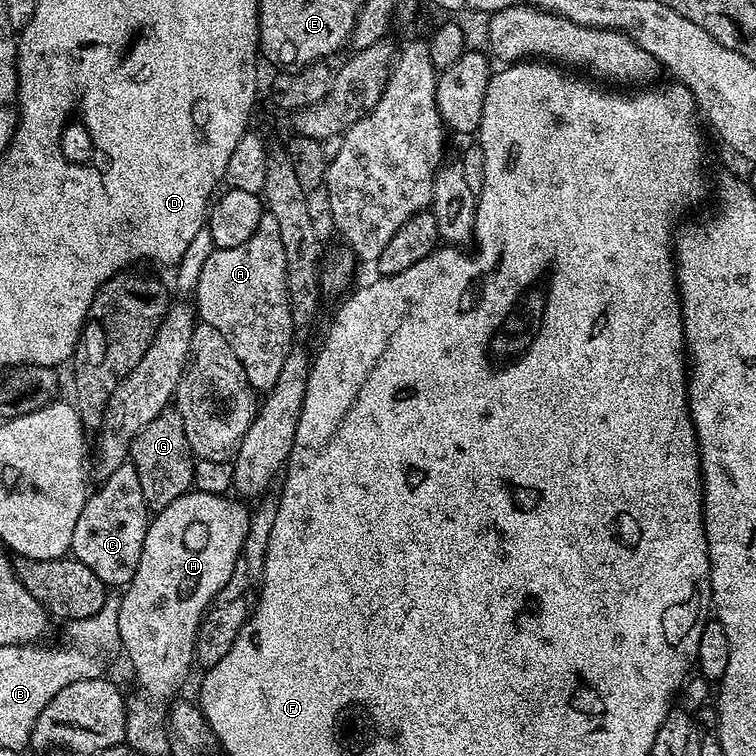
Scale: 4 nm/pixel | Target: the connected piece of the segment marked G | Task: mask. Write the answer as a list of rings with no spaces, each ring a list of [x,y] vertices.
[[[169,406],[144,427],[134,438],[130,462],[138,470],[138,482],[142,482],[142,494],[149,509],[159,510],[174,502],[180,495],[186,495],[193,487],[192,447],[186,438],[186,426],[182,426],[182,414]]]

